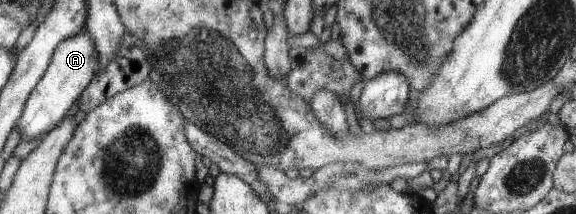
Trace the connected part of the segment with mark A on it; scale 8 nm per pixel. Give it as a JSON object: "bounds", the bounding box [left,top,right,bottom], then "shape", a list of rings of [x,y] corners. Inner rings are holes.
{"bounds":[16,30,99,141],"shape":[[[87,30],[62,41],[57,46],[45,75],[28,97],[24,112],[18,119],[16,127],[20,127],[23,141],[52,132],[58,123],[70,115],[73,106],[78,102],[84,90],[88,88],[99,69],[96,45]]]}

